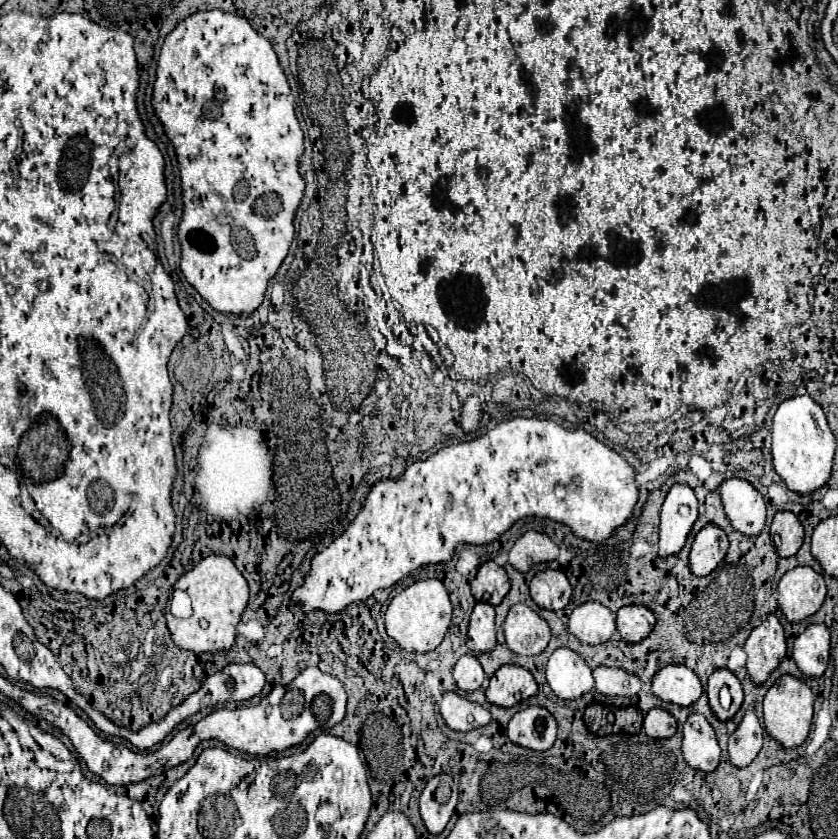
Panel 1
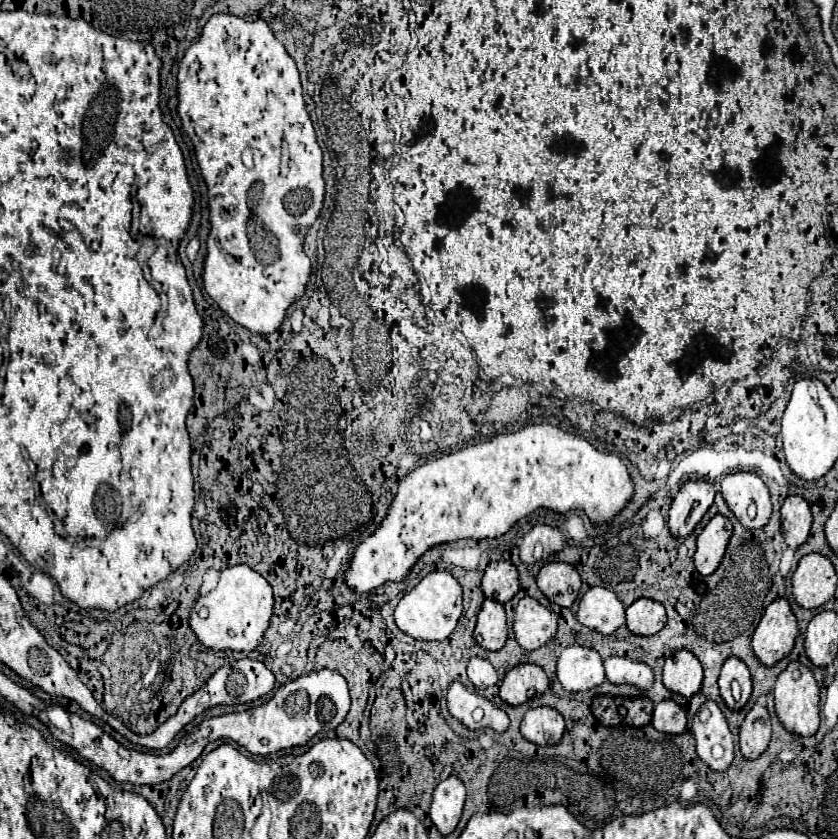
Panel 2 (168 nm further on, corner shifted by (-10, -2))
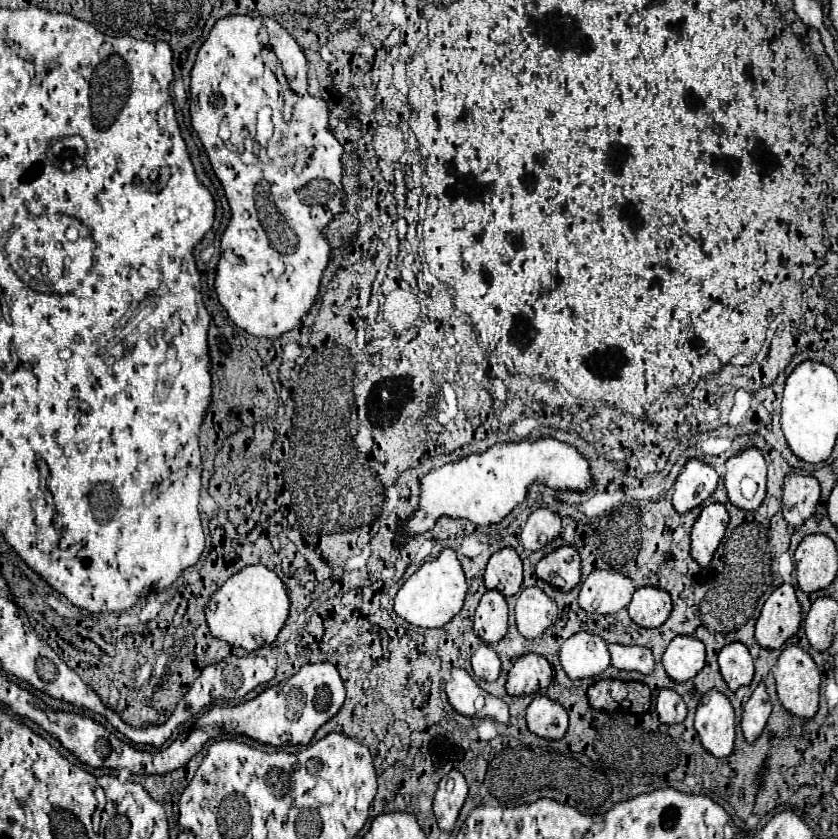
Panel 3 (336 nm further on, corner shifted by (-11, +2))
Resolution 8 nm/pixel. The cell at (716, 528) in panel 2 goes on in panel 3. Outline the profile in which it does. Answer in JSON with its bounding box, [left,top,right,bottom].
[690,503,728,567]

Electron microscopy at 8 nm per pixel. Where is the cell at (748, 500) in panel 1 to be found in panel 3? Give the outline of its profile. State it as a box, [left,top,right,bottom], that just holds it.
[726,447,766,511]

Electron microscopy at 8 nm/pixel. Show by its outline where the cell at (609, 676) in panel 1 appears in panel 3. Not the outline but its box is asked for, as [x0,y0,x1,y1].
[608,643,654,673]

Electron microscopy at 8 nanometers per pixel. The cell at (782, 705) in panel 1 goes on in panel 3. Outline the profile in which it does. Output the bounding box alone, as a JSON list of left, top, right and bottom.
[774,645,820,717]

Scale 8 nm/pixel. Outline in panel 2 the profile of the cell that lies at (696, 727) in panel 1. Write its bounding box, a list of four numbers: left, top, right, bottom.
[691,701,733,771]

